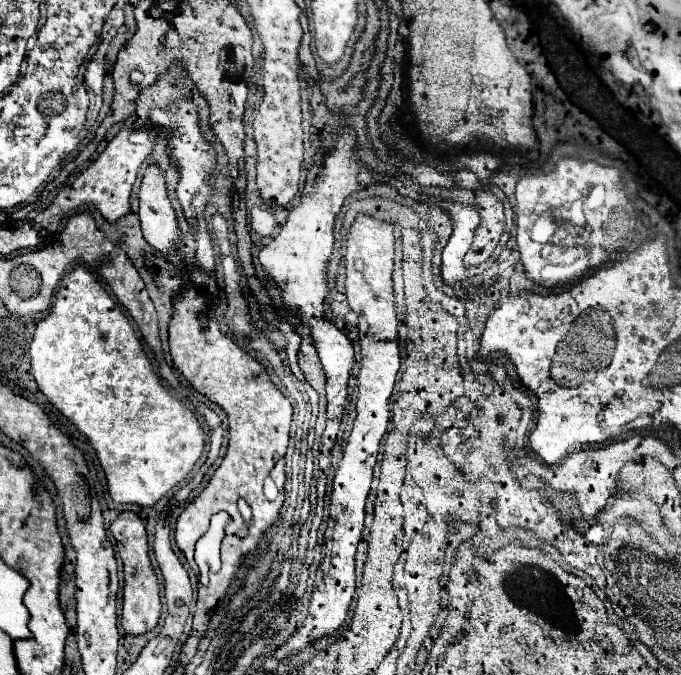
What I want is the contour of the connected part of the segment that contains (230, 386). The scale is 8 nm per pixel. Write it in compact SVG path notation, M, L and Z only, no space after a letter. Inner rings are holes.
M188 286L182 292L180 302L176 302L174 318L170 322L170 354L174 366L190 382L190 386L226 412L230 442L226 456L214 472L214 476L210 478L208 486L180 514L176 524L176 544L182 550L192 548L196 544L198 532L204 532L204 526L208 526L208 518L216 510L228 510L228 514L236 516L236 502L238 498L244 498L254 512L252 520L248 522L248 534L244 536L244 542L236 546L236 550L244 550L244 554L240 554L240 558L244 558L246 554L258 548L260 538L280 518L280 508L286 498L284 456L288 448L292 406L284 398L284 394L270 382L262 364L250 354L242 352L228 336L222 334L222 330L216 324L214 312L210 312L208 330L200 328L196 316L200 310L202 306L200 302L196 302L196 298L192 298L192 286ZM266 478L272 478L280 490L280 496L276 500L268 500L262 492L262 484Z

